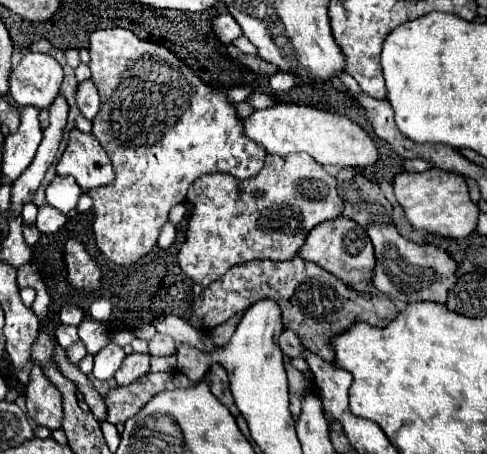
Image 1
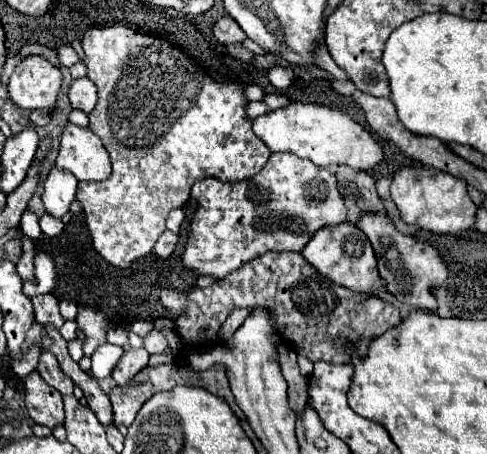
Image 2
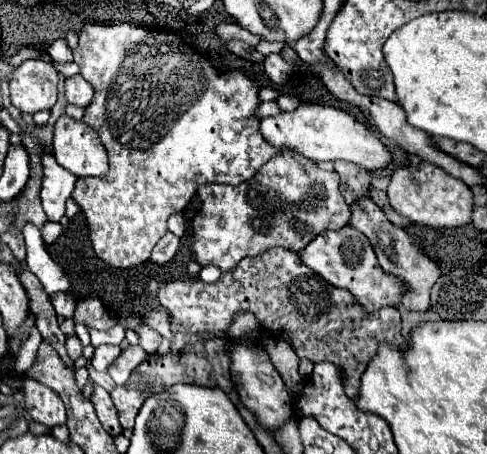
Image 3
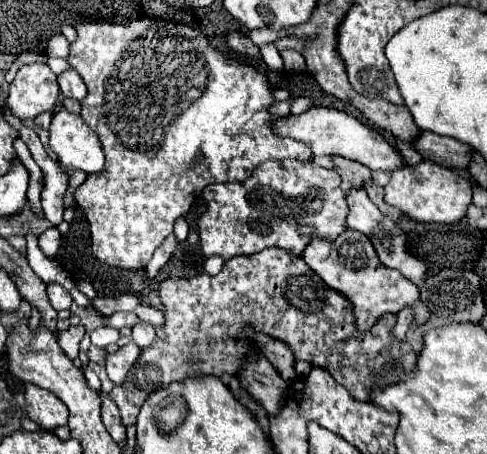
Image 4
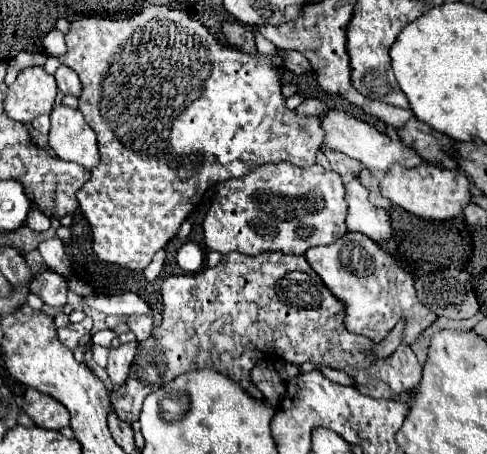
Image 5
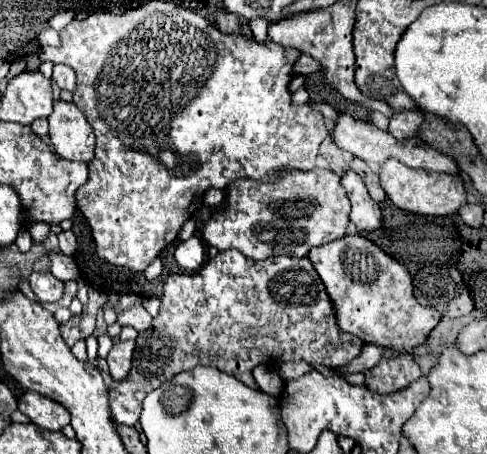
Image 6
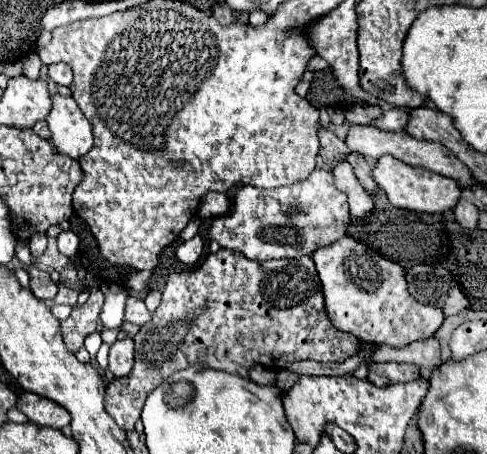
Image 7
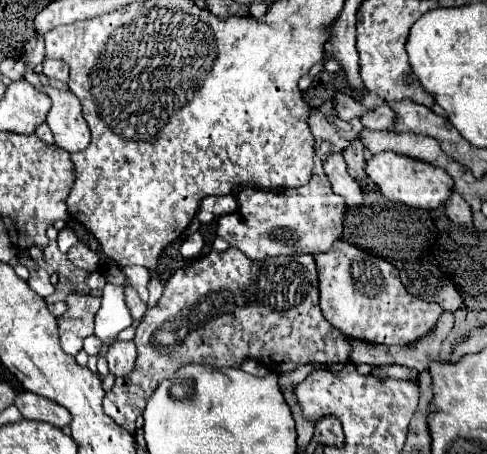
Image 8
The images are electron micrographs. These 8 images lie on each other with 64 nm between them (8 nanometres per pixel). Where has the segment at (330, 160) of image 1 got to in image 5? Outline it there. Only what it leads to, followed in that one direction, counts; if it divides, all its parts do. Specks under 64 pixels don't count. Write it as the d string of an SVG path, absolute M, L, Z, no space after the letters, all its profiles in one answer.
M330 110L328 114L320 114L318 120L320 120L320 126L324 130L324 140L322 140L320 148L338 150L338 152L342 152L342 154L362 162L368 170L382 170L382 172L386 172L392 164L400 164L404 168L412 168L412 166L418 166L418 164L424 162L412 148L402 146L400 142L390 140L386 134L378 132L372 124L356 120L356 118L348 116L346 112Z

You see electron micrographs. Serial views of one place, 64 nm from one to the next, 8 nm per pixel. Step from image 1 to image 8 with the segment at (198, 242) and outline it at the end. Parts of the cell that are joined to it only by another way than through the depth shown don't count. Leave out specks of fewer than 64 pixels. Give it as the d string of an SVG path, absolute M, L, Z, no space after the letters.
M314 174L308 184L282 192L242 188L236 196L236 204L232 214L218 218L216 236L226 240L232 248L238 248L250 260L262 262L270 256L318 254L332 248L344 230L346 202L344 196L330 188L326 174Z

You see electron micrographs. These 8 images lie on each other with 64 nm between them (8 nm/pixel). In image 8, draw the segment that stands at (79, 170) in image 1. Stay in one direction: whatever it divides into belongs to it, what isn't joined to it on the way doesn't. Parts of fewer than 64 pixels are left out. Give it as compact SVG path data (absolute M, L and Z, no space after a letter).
M26 66L24 79L37 90L46 92L52 100L46 122L54 134L56 148L62 148L70 154L86 150L90 144L90 128L82 116L82 106L76 96L70 90L60 92L52 86L44 86L31 66Z

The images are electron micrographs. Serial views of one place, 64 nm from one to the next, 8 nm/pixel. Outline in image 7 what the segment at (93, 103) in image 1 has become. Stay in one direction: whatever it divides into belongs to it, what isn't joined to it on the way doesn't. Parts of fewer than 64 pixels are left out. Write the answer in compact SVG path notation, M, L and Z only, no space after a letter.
M52 64L48 76L60 86L72 86L72 78L74 78L72 70L66 64Z

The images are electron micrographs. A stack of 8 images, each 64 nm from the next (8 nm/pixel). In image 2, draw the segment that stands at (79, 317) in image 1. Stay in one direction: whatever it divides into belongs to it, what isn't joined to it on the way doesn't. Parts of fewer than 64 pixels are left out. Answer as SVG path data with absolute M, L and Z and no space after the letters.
M62 300L60 302L60 314L62 314L64 320L76 320L78 306L74 302L70 302L70 300Z

